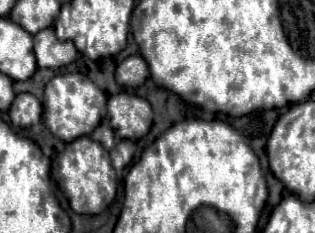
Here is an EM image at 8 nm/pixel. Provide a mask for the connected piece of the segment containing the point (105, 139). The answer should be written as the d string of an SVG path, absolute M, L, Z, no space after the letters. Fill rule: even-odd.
M100 124L96 128L96 132L90 134L90 138L96 140L96 142L100 142L106 150L112 150L114 148L114 132L112 132L112 128L108 124Z

